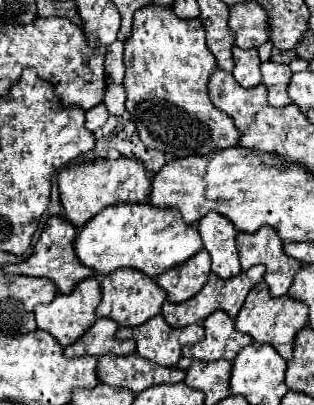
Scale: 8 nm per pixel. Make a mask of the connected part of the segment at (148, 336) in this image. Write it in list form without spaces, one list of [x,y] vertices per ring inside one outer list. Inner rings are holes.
[[[155,315],[155,319],[149,319],[139,327],[121,327],[117,331],[117,337],[133,339],[137,343],[137,355],[163,367],[175,367],[181,357],[181,349],[185,345],[199,343],[205,333],[201,325],[173,329],[161,315]]]

